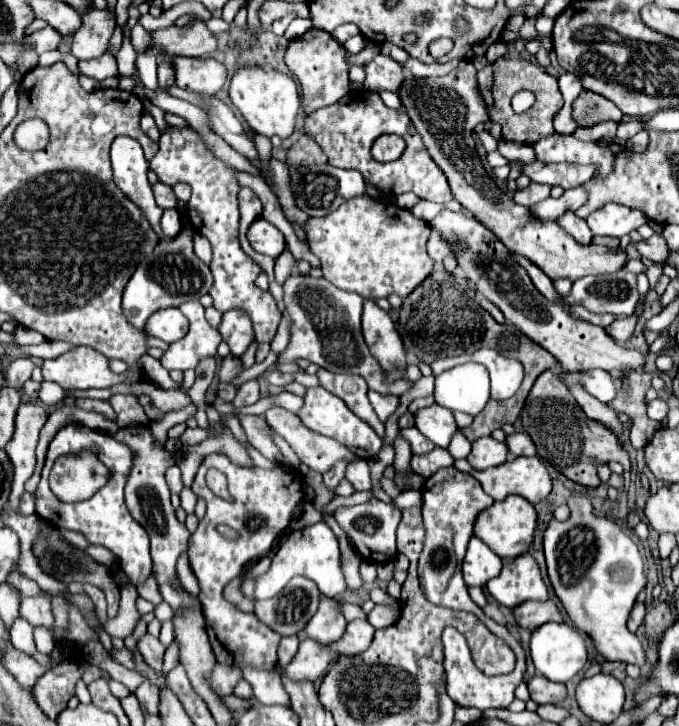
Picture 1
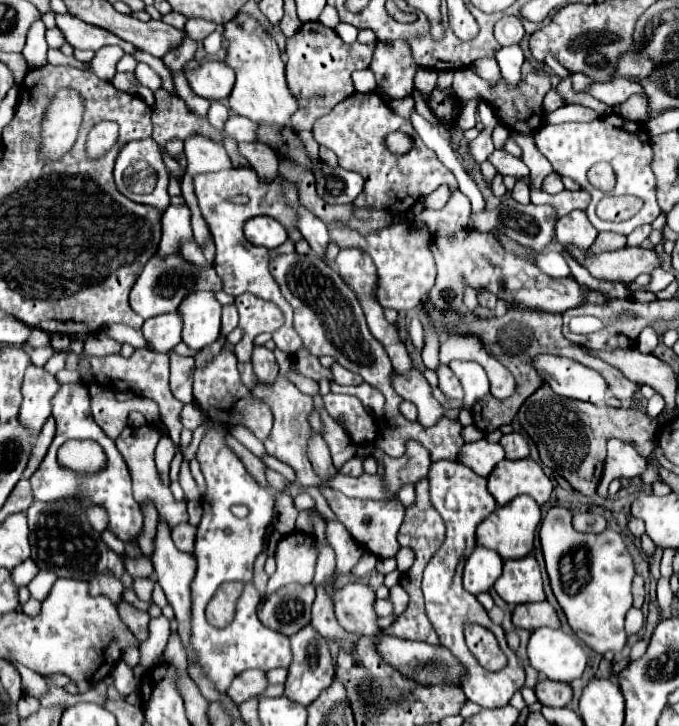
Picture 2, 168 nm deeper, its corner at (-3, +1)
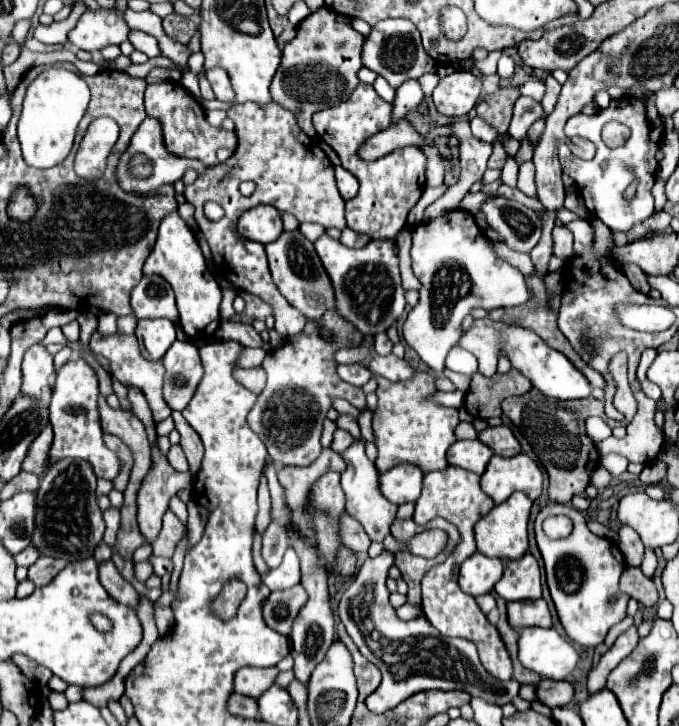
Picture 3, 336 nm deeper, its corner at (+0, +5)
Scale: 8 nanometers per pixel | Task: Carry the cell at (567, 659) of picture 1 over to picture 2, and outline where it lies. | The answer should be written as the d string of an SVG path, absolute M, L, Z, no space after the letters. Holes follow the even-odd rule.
M540 627L528 641L530 665L552 681L574 681L584 673L586 653L580 639L562 629Z

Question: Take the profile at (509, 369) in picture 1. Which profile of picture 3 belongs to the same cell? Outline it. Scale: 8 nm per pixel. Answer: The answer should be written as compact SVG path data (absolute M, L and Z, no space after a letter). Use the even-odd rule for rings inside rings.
M485 317L485 319L475 321L473 327L461 335L457 345L467 347L467 351L471 351L477 357L479 373L483 373L485 377L495 375L497 359L499 359L499 355L505 355L509 358L511 367L517 369L519 373L523 373L531 381L531 385L547 397L583 399L583 397L591 395L589 381L575 367L571 367L569 359L565 355L561 355L559 351L547 347L539 335L535 335L533 331L527 331L525 327L513 327L513 325L491 321L489 317Z

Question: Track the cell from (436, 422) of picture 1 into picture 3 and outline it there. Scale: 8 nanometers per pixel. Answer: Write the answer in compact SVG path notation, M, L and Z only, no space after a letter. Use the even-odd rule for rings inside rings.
M373 355L371 361L367 363L367 369L373 375L381 375L389 381L405 381L405 379L411 379L415 373L405 359L399 359L395 355L387 355L387 357Z

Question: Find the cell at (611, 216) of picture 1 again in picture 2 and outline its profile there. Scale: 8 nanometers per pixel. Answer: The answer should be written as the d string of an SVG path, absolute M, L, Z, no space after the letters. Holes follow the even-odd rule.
M604 115L598 117L592 123L562 123L562 125L546 125L542 127L536 135L534 135L534 143L538 147L538 151L552 163L554 171L560 175L566 175L570 179L574 179L584 191L588 191L592 195L592 201L586 209L590 223L598 229L598 231L614 231L614 233L622 233L622 235L630 235L636 227L652 223L662 211L656 203L656 181L650 169L650 161L652 161L652 149L650 149L650 139L648 133L644 129L644 125L620 119L618 115ZM606 161L612 165L614 173L616 173L616 187L610 193L602 193L598 189L594 189L586 177L588 169L594 163ZM636 185L644 185L644 207L642 211L638 211L632 219L622 221L622 223L612 223L612 221L602 221L596 215L596 205L604 195L638 195L636 193Z

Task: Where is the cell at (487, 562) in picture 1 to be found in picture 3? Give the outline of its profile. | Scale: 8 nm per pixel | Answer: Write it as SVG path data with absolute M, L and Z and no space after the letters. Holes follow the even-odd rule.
M479 551L463 561L459 569L459 587L471 597L485 595L503 575L503 563L481 555Z

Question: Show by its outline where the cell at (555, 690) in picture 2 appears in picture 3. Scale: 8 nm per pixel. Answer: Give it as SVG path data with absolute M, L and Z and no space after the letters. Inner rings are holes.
M541 679L537 685L537 701L547 707L565 707L573 699L573 685L569 681L555 681L555 679Z

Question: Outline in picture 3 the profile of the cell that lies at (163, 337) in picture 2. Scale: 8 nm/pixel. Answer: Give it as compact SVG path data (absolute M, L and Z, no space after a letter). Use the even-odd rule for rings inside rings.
M141 319L137 323L135 336L142 355L151 361L159 361L177 339L175 325L169 319Z

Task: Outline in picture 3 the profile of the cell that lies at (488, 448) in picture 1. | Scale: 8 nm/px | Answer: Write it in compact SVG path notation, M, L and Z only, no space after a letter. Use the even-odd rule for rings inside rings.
M479 439L473 441L455 441L447 451L449 465L457 465L461 469L469 469L477 475L481 475L493 457L493 451L481 443Z

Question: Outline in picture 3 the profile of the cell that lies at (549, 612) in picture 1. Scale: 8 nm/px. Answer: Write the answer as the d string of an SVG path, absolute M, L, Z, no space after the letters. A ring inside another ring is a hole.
M545 599L507 603L509 625L519 631L523 627L551 627L551 613Z

